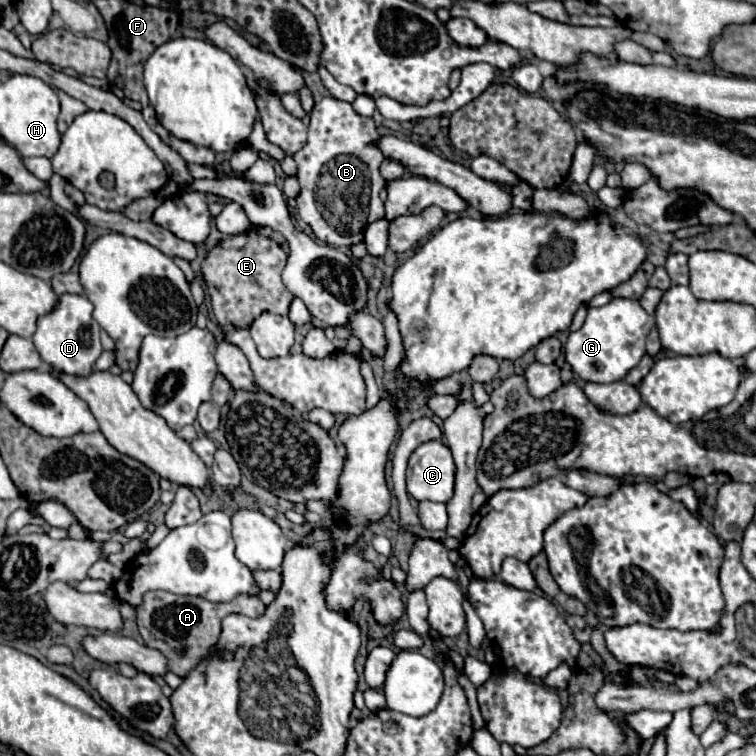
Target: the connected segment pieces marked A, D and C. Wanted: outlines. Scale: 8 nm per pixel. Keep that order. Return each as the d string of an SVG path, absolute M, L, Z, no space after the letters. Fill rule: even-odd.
M149 590L143 596L141 606L137 608L137 622L139 628L147 634L145 644L149 648L155 648L167 656L167 666L171 672L177 676L185 678L189 670L203 658L209 656L209 652L217 646L219 642L219 632L221 632L221 620L227 614L247 614L247 616L261 616L265 612L265 604L257 596L247 596L239 594L235 600L215 604L199 596L177 596L161 590ZM177 648L185 648L183 654L177 654Z
M63 294L51 312L39 316L33 344L45 364L75 376L87 376L93 370L93 364L103 348L99 340L99 324L93 320L91 312L93 304L83 294Z
M441 440L421 444L409 458L407 492L415 500L447 502L453 496L455 464Z

